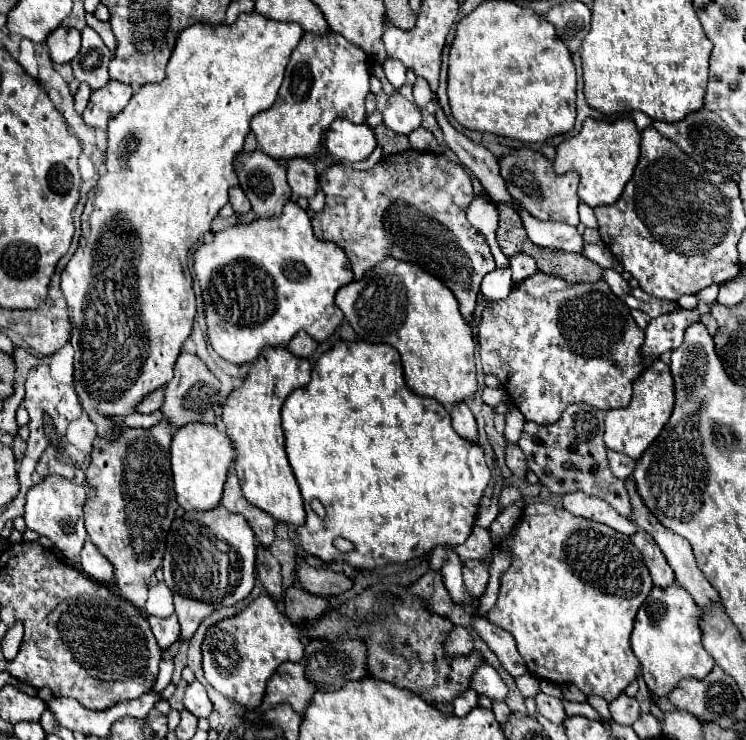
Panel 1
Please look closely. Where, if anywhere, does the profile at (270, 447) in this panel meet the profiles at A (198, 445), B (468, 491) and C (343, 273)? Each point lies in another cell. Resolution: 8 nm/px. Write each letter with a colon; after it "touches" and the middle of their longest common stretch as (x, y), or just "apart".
A: touches (232, 447)
B: touches (286, 452)
C: touches (265, 347)

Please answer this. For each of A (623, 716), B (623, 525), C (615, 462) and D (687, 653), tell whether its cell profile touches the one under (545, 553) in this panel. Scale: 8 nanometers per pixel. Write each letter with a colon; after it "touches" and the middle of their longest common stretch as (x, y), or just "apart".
A: touches (616, 697)
B: touches (595, 520)
C: apart
D: touches (632, 630)

